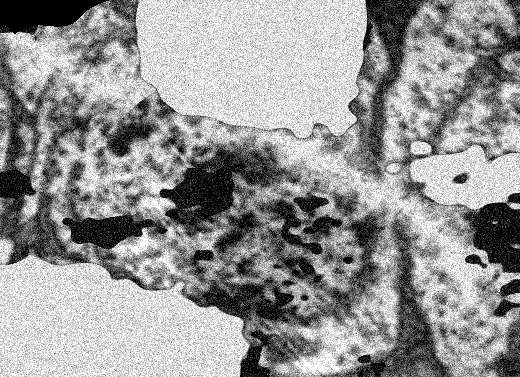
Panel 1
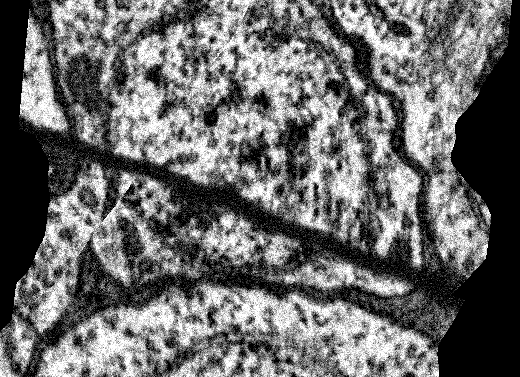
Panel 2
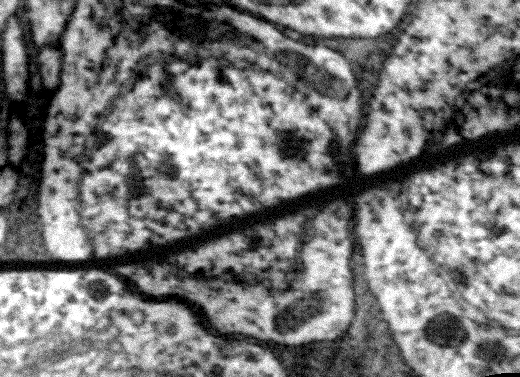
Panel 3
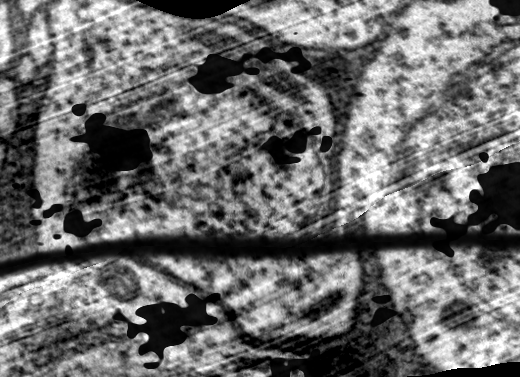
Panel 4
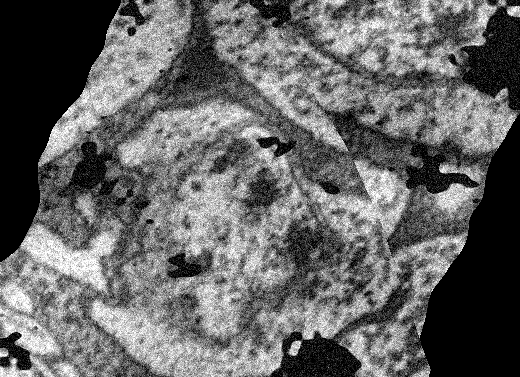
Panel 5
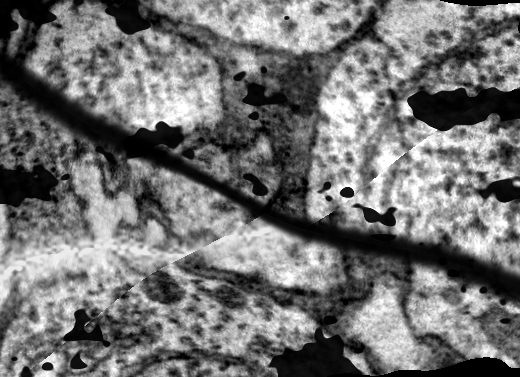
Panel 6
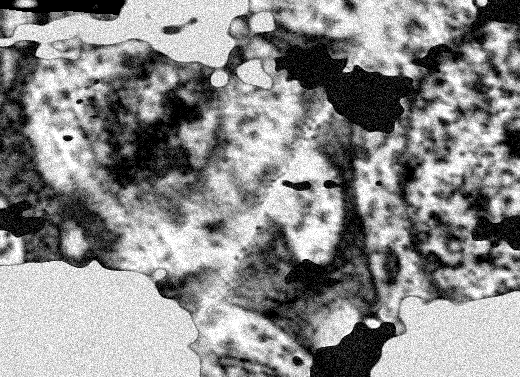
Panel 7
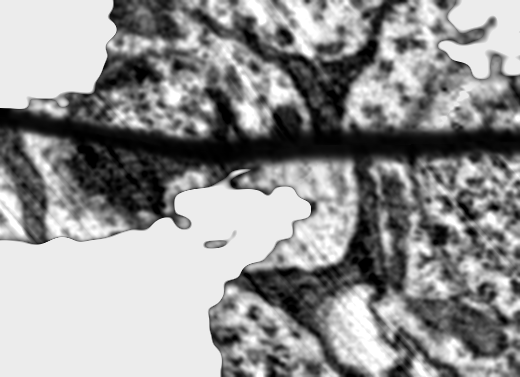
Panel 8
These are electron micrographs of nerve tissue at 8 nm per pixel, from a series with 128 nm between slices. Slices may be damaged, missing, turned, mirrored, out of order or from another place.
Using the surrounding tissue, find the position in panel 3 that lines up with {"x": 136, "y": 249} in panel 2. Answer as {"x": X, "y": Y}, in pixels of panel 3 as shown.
{"x": 339, "y": 90}

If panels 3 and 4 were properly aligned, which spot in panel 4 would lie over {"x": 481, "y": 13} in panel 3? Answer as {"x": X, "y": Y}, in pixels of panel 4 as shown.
{"x": 464, "y": 20}

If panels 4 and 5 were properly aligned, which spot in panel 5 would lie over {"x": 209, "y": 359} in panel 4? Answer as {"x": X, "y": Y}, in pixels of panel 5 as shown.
{"x": 389, "y": 367}

